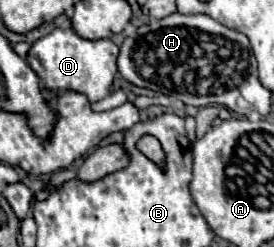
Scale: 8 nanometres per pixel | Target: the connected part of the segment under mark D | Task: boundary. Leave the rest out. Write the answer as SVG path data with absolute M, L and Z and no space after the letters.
M55 28L51 34L39 38L27 56L29 66L45 82L49 90L75 90L97 102L111 92L111 84L117 74L119 48L111 40L85 40L77 36L71 28Z

